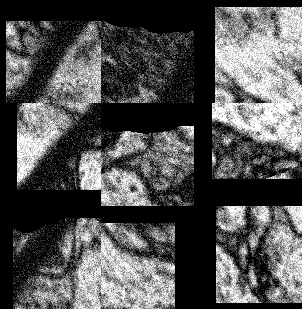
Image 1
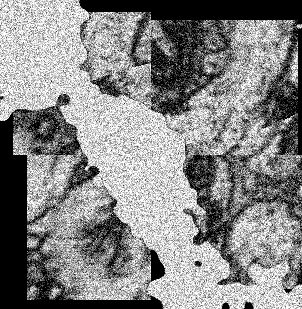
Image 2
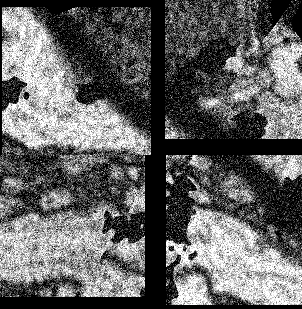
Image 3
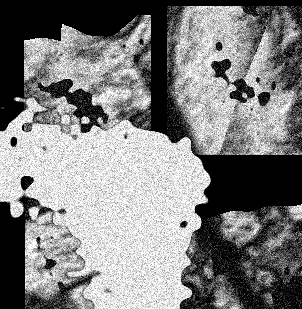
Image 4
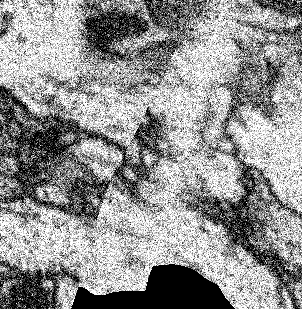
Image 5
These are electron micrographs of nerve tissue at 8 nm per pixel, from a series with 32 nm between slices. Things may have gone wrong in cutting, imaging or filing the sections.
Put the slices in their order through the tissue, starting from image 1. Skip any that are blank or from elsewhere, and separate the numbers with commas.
1, 3, 5, 2, 4

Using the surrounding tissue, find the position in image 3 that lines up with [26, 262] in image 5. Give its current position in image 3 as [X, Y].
[21, 275]

